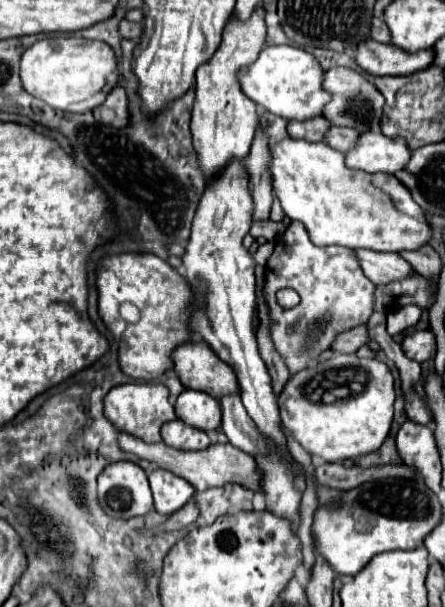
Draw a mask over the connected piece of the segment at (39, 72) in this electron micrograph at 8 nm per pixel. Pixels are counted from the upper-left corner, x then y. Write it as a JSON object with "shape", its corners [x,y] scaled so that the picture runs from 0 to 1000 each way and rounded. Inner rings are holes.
{"shape":[[[119,59],[79,69],[47,92],[52,145],[128,181],[200,185],[227,175],[240,155],[276,132],[258,86],[227,66],[191,66],[169,59]]]}

